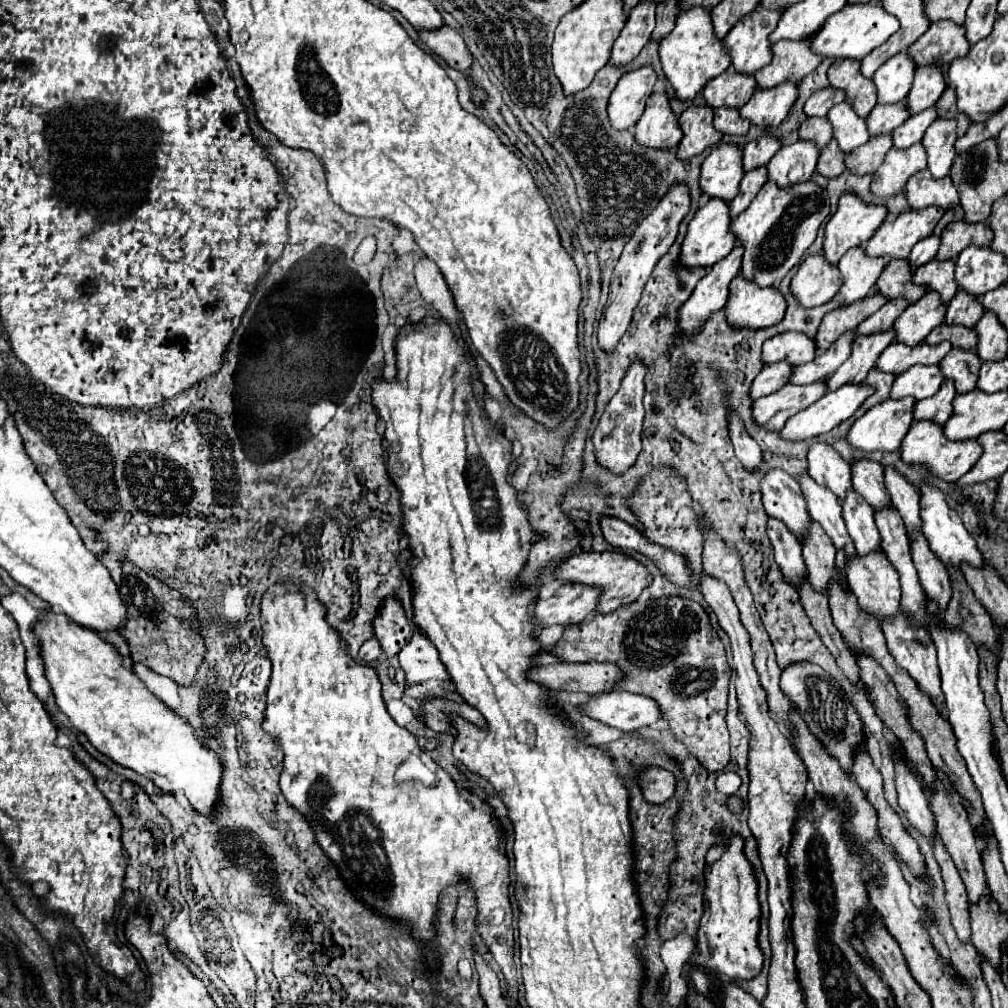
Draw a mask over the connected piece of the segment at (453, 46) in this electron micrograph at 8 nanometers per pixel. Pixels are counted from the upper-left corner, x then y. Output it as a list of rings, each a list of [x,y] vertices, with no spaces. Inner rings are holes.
[[[446,27],[446,31],[438,31],[438,35],[422,35],[422,41],[438,55],[442,57],[450,67],[458,69],[460,73],[470,73],[472,67],[472,53],[468,51],[464,39],[450,27]]]

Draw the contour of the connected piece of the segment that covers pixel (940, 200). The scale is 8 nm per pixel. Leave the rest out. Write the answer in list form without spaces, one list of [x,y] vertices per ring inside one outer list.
[[[922,169],[908,179],[904,189],[912,209],[924,209],[928,205],[940,205],[944,209],[950,209],[958,205],[958,191],[954,189],[950,175],[934,179],[928,169]]]

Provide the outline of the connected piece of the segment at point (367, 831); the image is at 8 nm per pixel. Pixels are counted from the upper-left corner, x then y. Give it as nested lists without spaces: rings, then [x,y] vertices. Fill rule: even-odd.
[[[276,583],[262,595],[260,607],[264,645],[272,661],[264,729],[280,741],[286,755],[284,771],[280,775],[280,789],[286,801],[308,817],[318,843],[330,859],[334,859],[346,885],[358,899],[378,913],[412,927],[412,935],[420,941],[428,941],[434,935],[434,915],[438,913],[440,891],[456,879],[470,879],[478,897],[478,931],[506,975],[510,991],[516,993],[520,977],[514,965],[508,857],[504,855],[504,833],[494,809],[482,799],[478,799],[478,805],[464,799],[456,781],[420,751],[416,739],[404,727],[394,723],[382,701],[378,673],[374,667],[360,665],[350,657],[346,641],[326,623],[326,607],[318,601],[316,593],[310,593],[304,585]],[[410,753],[418,755],[426,767],[434,771],[434,783],[396,783],[396,769]]]

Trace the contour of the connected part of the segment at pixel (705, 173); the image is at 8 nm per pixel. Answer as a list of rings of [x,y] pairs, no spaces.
[[[720,143],[702,163],[700,187],[710,197],[732,201],[742,181],[742,149],[738,145]]]

